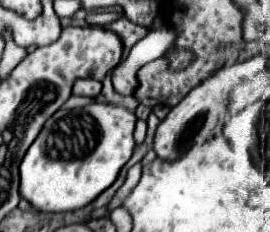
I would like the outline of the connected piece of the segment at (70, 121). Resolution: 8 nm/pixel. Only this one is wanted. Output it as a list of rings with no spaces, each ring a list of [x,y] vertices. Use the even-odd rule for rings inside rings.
[[[95,101],[87,107],[79,109],[59,109],[51,115],[41,129],[39,137],[33,141],[29,151],[21,161],[21,195],[37,209],[45,213],[63,213],[75,211],[89,205],[95,197],[99,197],[119,175],[121,167],[131,159],[135,151],[135,113],[123,105],[111,105],[105,101]]]

